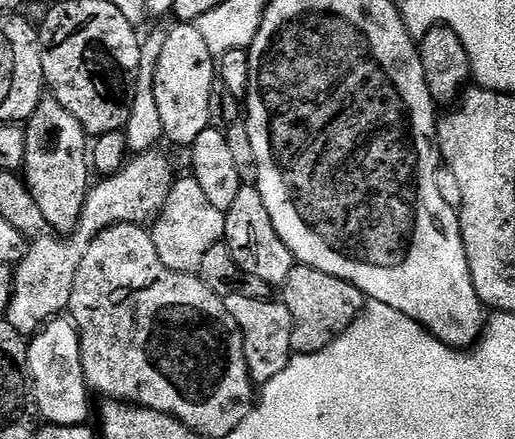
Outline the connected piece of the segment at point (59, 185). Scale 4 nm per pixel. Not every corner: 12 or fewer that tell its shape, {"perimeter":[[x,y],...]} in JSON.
{"perimeter":[[58,101],[24,128],[22,179],[70,234],[88,197],[90,137]]}

